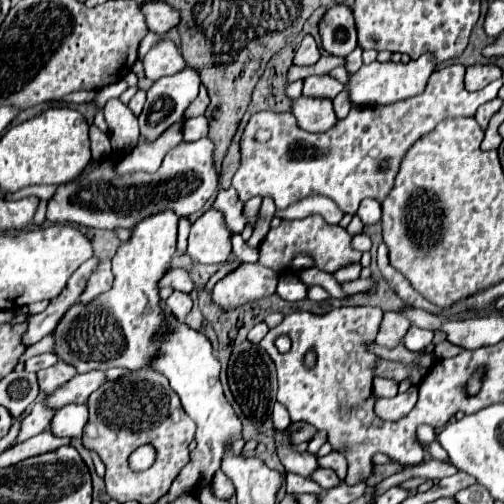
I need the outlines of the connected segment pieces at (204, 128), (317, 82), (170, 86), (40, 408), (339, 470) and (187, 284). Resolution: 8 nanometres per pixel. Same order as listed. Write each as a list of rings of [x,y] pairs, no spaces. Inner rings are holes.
[[[204,115],[184,121],[184,141],[196,141],[208,135],[208,119]]]
[[[330,75],[308,77],[308,79],[304,79],[302,95],[306,95],[306,97],[326,97],[326,99],[334,99],[342,89],[344,89],[344,85],[340,81],[336,81],[334,77],[330,77]]]
[[[184,69],[176,75],[170,77],[162,77],[158,79],[146,93],[146,103],[144,103],[144,111],[138,117],[140,121],[140,137],[144,137],[146,141],[158,139],[172,123],[178,123],[186,111],[186,107],[198,97],[198,87],[200,87],[200,77],[196,71],[192,69]]]
[[[38,401],[38,403],[34,405],[34,409],[30,411],[30,415],[26,415],[26,417],[22,419],[22,423],[20,423],[20,433],[18,433],[18,437],[10,443],[10,447],[14,447],[14,445],[18,445],[18,443],[22,443],[22,441],[26,441],[26,439],[30,439],[30,437],[46,431],[46,429],[50,427],[52,415],[54,415],[52,409],[48,409],[48,407],[44,409],[44,401]]]
[[[333,450],[330,454],[318,458],[317,461],[320,462],[322,467],[328,467],[328,469],[336,471],[336,475],[340,477],[340,481],[346,479],[346,469],[348,469],[348,465],[346,465],[346,457],[344,457],[342,453]]]
[[[170,269],[162,277],[160,285],[162,287],[172,287],[174,291],[182,291],[182,293],[192,293],[192,289],[194,289],[194,283],[192,283],[188,271],[184,271],[184,269]]]

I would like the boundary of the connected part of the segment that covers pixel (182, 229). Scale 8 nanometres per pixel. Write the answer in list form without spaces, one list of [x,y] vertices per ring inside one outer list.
[[[182,217],[178,223],[178,235],[177,235],[177,251],[180,255],[186,253],[187,239],[190,232],[191,223],[188,218]]]

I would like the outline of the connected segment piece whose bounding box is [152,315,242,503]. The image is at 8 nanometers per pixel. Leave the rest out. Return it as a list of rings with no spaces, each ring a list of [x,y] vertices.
[[[168,315],[168,335],[162,339],[162,353],[164,353],[164,355],[152,363],[152,369],[158,371],[158,373],[162,373],[162,375],[170,381],[170,387],[178,393],[184,411],[186,411],[186,413],[190,415],[190,419],[198,425],[198,431],[196,431],[196,443],[198,443],[198,445],[196,445],[196,449],[194,449],[192,455],[190,455],[188,467],[184,467],[184,469],[180,471],[178,479],[172,483],[172,489],[170,489],[170,493],[166,495],[166,503],[168,503],[168,501],[176,499],[178,495],[182,495],[186,489],[198,487],[198,485],[202,485],[202,483],[210,483],[210,481],[212,481],[212,475],[220,469],[220,461],[222,461],[222,455],[224,455],[224,443],[226,443],[228,439],[240,439],[240,437],[242,437],[242,425],[240,425],[238,415],[236,415],[234,409],[228,405],[228,401],[226,401],[226,397],[224,397],[224,393],[222,393],[222,385],[220,385],[220,379],[218,379],[218,375],[220,375],[220,363],[218,363],[218,359],[212,355],[212,345],[210,345],[210,341],[206,339],[206,335],[202,335],[202,333],[190,329],[188,325],[180,325],[172,315]]]

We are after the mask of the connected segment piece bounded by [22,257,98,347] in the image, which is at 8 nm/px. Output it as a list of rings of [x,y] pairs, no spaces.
[[[96,257],[88,259],[86,263],[82,263],[80,269],[68,279],[66,289],[60,291],[60,295],[54,297],[50,301],[50,305],[42,313],[28,315],[28,327],[26,327],[24,337],[22,337],[24,339],[24,347],[30,347],[30,345],[38,343],[42,337],[46,337],[58,325],[58,321],[66,313],[66,309],[70,305],[74,305],[76,299],[80,297],[80,293],[82,293],[82,289],[86,285],[86,279],[90,277],[90,273],[92,273],[96,263],[98,263]]]

